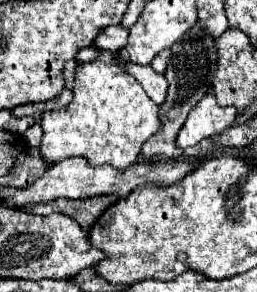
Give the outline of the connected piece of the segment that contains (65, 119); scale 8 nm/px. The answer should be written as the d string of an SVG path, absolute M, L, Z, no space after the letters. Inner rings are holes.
M100 50L100 56L94 62L88 64L78 64L76 68L76 82L74 82L74 100L58 110L58 112L44 112L42 114L42 142L40 142L40 154L48 164L54 164L58 160L64 160L68 156L82 156L88 160L90 166L102 166L110 164L118 170L128 168L134 164L140 156L140 148L144 142L160 128L160 118L158 118L158 104L154 104L144 88L128 76L120 66L118 66L120 54L110 54Z

